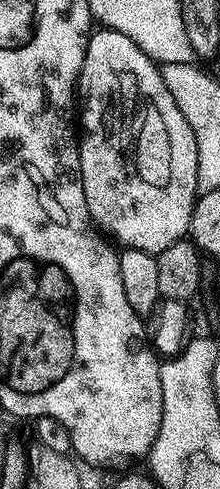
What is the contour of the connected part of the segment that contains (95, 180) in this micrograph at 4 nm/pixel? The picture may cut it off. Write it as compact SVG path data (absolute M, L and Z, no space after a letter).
M104 28L94 29L89 36L87 44L87 56L83 56L83 68L77 78L76 97L79 99L79 149L81 151L81 183L83 184L83 196L87 200L89 216L98 231L104 232L110 239L118 238L122 247L148 254L161 254L163 248L171 248L171 244L182 241L189 233L189 221L193 204L197 200L197 145L195 144L195 132L191 132L191 124L183 112L179 112L171 92L167 92L167 84L163 84L161 66L147 57L137 45L123 32L115 32Z

